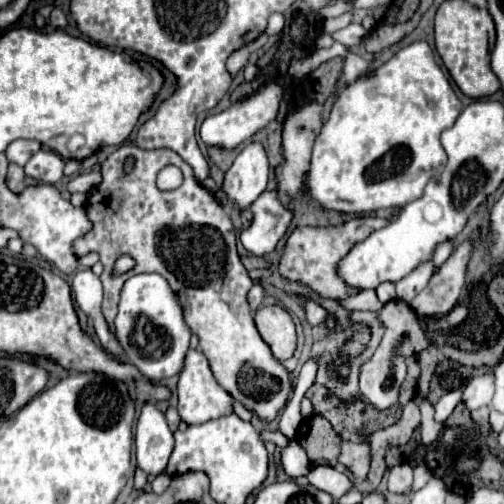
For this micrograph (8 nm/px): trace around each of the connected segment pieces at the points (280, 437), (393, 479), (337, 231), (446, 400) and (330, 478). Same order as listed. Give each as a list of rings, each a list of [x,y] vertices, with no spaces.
[[[264,430],[262,432],[262,440],[268,440],[268,442],[274,442],[278,448],[284,448],[284,446],[288,446],[292,440],[290,438],[286,438],[280,430],[276,430],[276,432],[270,432],[270,430]]]
[[[400,464],[388,470],[388,492],[392,494],[410,494],[412,490],[412,468]]]
[[[356,216],[340,226],[322,226],[322,228],[296,228],[284,248],[282,260],[280,260],[280,274],[288,280],[298,280],[310,286],[312,292],[324,296],[324,298],[336,298],[346,300],[350,296],[356,296],[360,290],[354,286],[348,286],[338,276],[338,262],[356,246],[358,242],[366,240],[374,230],[384,228],[388,220],[376,218],[376,216]]]
[[[467,378],[464,384],[459,388],[459,391],[456,389],[446,392],[446,394],[434,404],[435,418],[438,422],[446,422],[446,418],[452,414],[452,410],[456,408],[456,404],[461,401],[462,392],[470,381],[471,379]]]
[[[316,466],[316,468],[312,468],[310,474],[308,474],[308,480],[318,490],[328,492],[332,498],[340,498],[342,494],[346,494],[352,488],[352,482],[348,480],[348,476],[334,470],[332,466]]]

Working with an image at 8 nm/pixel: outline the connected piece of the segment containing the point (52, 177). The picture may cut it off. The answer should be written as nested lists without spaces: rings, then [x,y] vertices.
[[[42,148],[38,150],[28,162],[26,162],[26,174],[38,182],[44,184],[54,184],[64,176],[64,160],[60,158],[60,154]]]

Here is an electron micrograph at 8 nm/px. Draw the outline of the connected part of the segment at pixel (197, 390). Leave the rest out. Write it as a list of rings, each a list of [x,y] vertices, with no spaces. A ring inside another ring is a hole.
[[[190,350],[184,370],[180,372],[180,380],[178,380],[178,414],[180,414],[180,418],[188,424],[204,424],[204,422],[220,418],[220,416],[230,416],[230,414],[234,414],[232,402],[234,402],[234,398],[216,382],[206,356],[200,350]]]

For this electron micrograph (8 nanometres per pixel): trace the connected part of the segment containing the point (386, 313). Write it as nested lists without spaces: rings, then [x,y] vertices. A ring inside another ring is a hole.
[[[390,300],[384,306],[384,310],[380,310],[378,314],[380,314],[380,322],[386,326],[386,332],[374,356],[370,358],[370,362],[362,366],[360,390],[366,404],[374,406],[376,410],[386,410],[398,402],[400,386],[406,380],[406,358],[426,350],[430,346],[430,338],[426,336],[426,330],[420,318],[416,318],[416,314],[412,314],[412,308],[404,304],[402,300]]]

